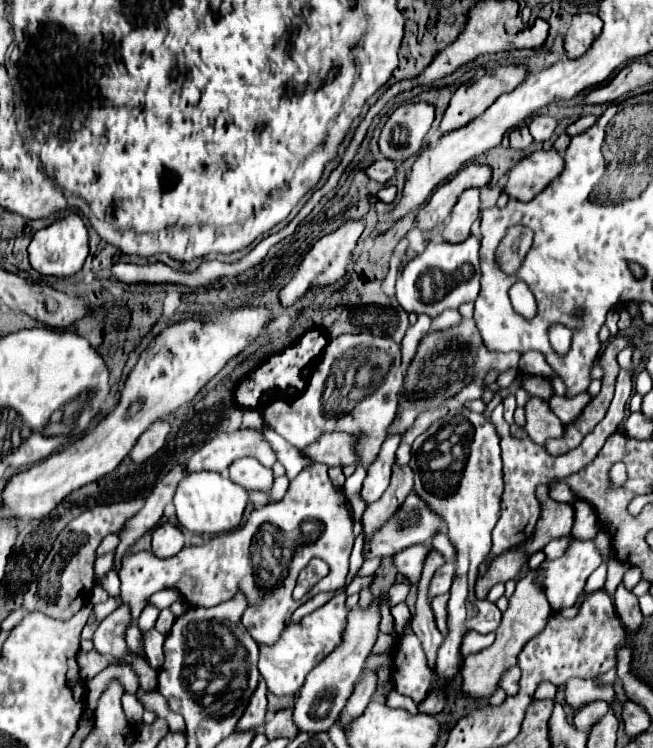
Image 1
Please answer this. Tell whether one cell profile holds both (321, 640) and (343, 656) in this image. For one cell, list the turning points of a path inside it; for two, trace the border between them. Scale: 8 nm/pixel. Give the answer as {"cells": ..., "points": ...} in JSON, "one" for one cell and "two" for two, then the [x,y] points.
{"cells":"two","points":[[295,696],[303,687],[307,674],[340,645],[349,609]]}

